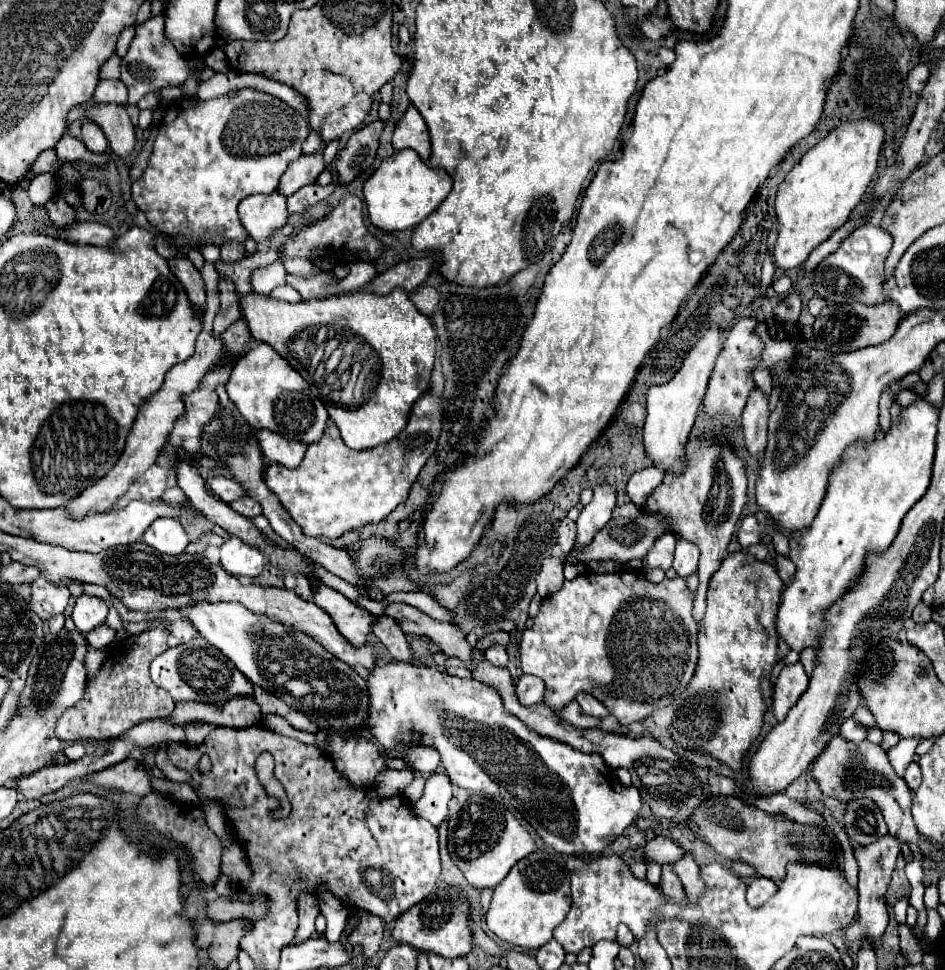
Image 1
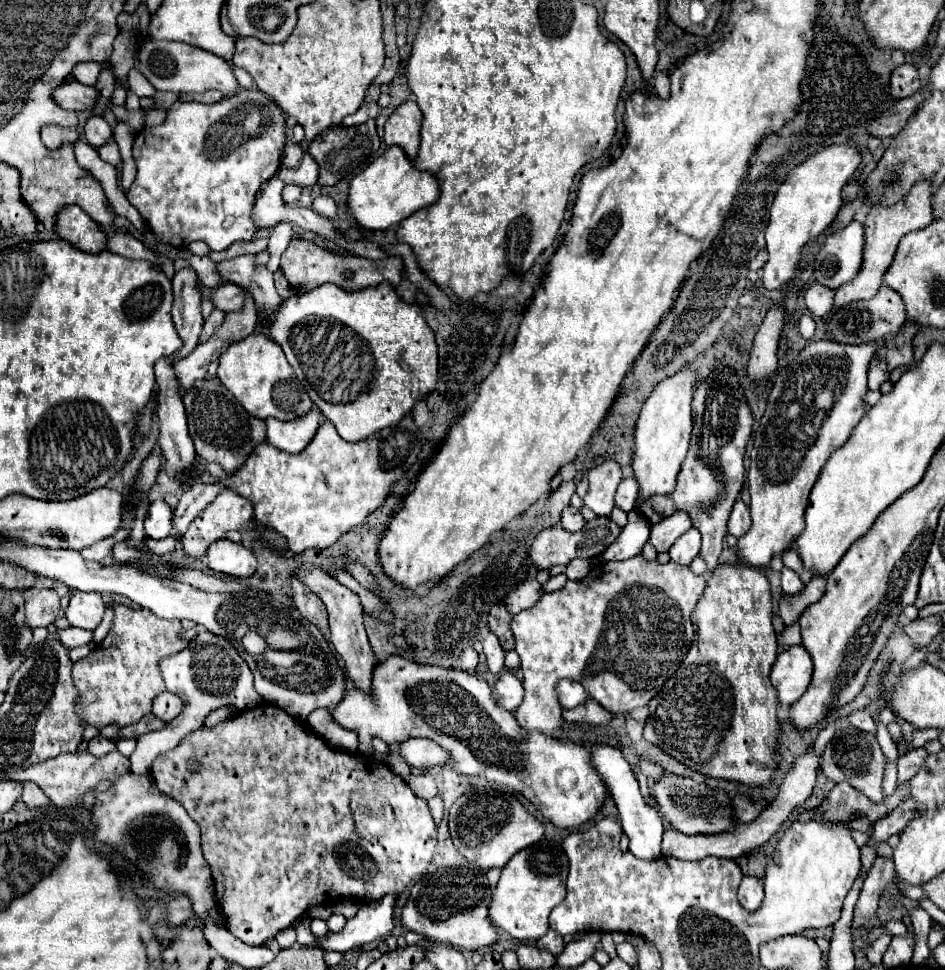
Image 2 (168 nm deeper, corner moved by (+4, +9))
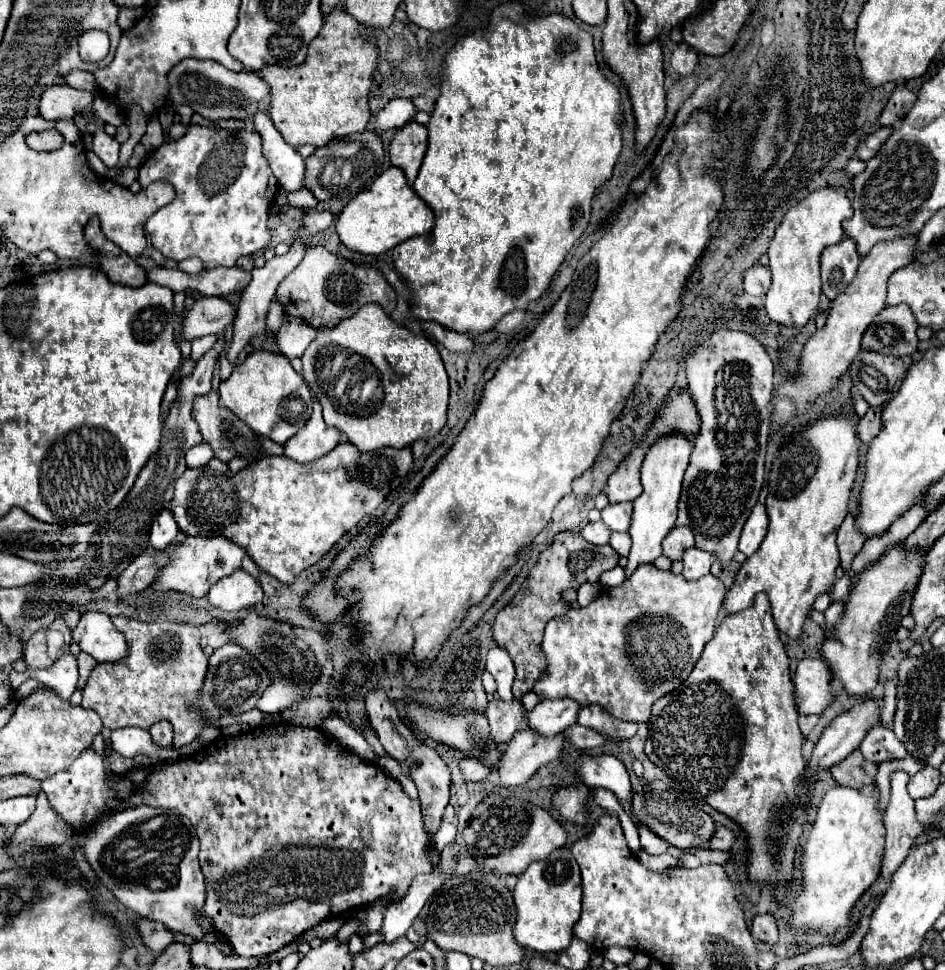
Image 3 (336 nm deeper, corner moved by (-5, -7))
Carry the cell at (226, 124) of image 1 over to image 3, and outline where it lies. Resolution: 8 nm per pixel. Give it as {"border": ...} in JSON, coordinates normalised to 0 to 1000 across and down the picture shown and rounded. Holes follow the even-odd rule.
{"border":[[[202,128],[189,144],[177,144],[166,155],[162,155],[156,165],[147,171],[147,190],[156,194],[164,186],[177,186],[185,192],[185,206],[168,214],[153,231],[153,237],[160,243],[160,252],[175,264],[187,270],[196,266],[213,266],[215,276],[249,274],[255,264],[266,264],[274,258],[285,256],[287,237],[283,235],[285,216],[293,202],[293,184],[289,181],[285,167],[278,161],[278,148],[274,136],[261,130],[253,136],[219,132]]]}

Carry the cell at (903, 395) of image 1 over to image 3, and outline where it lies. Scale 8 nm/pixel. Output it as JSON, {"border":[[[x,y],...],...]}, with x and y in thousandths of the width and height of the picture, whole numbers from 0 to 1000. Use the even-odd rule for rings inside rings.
{"border":[[[933,419],[927,421],[920,421],[920,425],[909,433],[907,437],[907,447],[911,452],[911,456],[920,458],[920,454],[924,454],[932,441],[932,426]]]}

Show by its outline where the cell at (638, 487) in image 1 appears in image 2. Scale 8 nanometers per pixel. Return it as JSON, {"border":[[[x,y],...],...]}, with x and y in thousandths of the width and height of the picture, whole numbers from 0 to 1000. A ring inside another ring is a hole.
{"border":[[[669,491],[660,493],[654,501],[652,511],[650,511],[650,522],[660,528],[667,528],[667,526],[671,526],[673,513],[675,513],[675,497]]]}

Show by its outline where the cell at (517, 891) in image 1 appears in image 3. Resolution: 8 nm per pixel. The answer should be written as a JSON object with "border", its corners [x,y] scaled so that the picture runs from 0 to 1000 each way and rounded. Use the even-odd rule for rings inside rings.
{"border":[[[592,874],[581,887],[560,891],[547,907],[543,928],[547,936],[543,967],[547,973],[566,981],[594,981],[606,967],[606,953],[615,942],[615,903],[604,876]]]}

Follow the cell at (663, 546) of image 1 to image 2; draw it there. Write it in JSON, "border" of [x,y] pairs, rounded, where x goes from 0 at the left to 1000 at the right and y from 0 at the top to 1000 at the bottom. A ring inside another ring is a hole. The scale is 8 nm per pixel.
{"border":[[[717,526],[717,528],[713,528],[711,532],[707,532],[707,534],[703,534],[701,538],[696,538],[696,540],[690,542],[688,559],[690,559],[690,563],[694,565],[694,569],[707,569],[709,563],[713,561],[713,557],[715,557],[720,551],[724,551],[730,542],[732,542],[730,534],[728,534],[722,526]]]}

